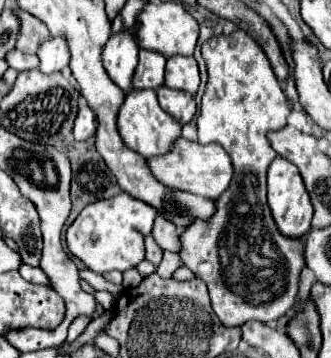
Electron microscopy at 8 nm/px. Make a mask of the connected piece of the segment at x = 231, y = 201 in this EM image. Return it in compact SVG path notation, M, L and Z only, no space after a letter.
M235 31L231 35L219 35L215 39L215 47L205 41L203 43L203 59L207 63L209 81L205 87L205 95L201 99L201 115L197 117L199 139L197 143L219 143L227 153L231 153L233 163L233 183L229 183L227 191L215 199L217 211L209 223L191 223L181 233L181 263L189 267L195 277L203 279L209 287L211 307L215 315L221 319L225 327L239 327L251 319L271 323L283 317L295 303L297 289L299 289L299 275L305 267L305 245L303 239L289 239L277 231L273 223L273 215L267 205L267 167L275 159L275 151L267 139L269 131L283 129L287 123L289 107L287 97L271 69L269 59L265 57L263 49L245 33Z

